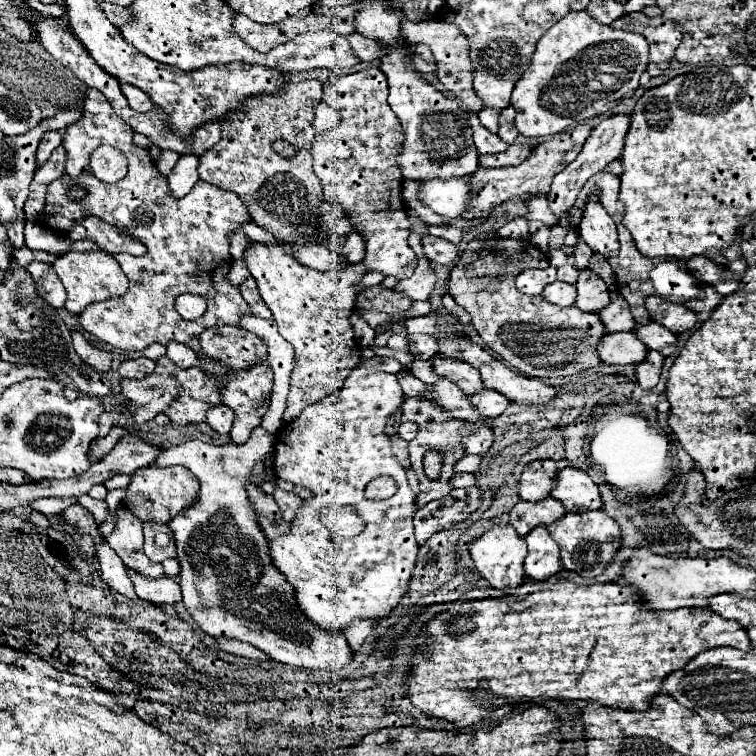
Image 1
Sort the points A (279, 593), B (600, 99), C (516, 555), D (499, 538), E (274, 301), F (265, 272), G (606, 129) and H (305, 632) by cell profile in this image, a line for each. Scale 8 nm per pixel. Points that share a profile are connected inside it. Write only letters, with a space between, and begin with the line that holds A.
A H
B
C D
E F
G

